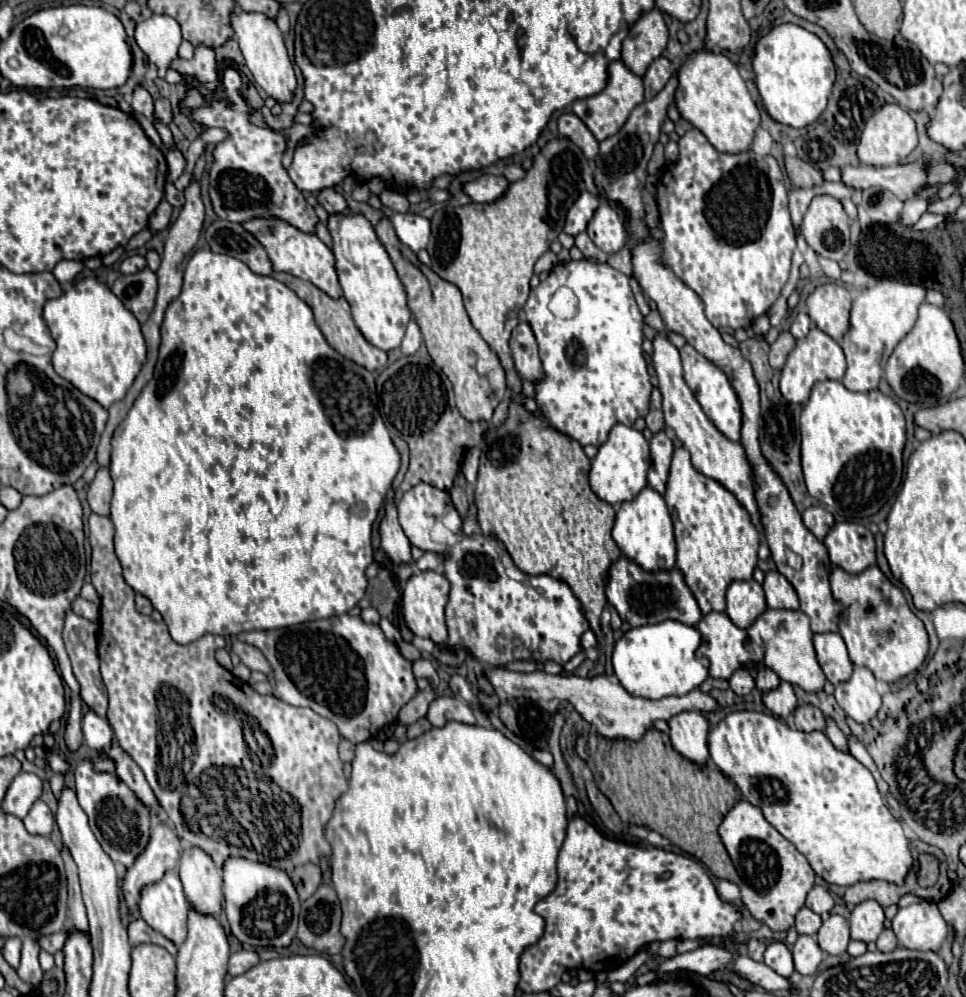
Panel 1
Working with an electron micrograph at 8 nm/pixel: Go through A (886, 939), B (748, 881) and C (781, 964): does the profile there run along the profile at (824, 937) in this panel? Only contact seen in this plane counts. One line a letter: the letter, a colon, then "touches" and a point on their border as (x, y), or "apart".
A: apart
B: apart
C: apart

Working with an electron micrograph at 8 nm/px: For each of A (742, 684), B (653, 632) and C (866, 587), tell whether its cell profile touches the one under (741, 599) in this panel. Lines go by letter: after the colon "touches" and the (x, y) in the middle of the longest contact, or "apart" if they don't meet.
A: apart
B: apart
C: apart

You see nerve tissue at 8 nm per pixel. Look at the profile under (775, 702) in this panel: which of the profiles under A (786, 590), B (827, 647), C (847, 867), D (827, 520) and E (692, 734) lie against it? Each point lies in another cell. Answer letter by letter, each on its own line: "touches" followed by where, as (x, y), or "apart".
A: apart
B: apart
C: touches (776, 716)
D: apart
E: apart

